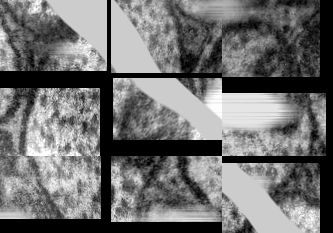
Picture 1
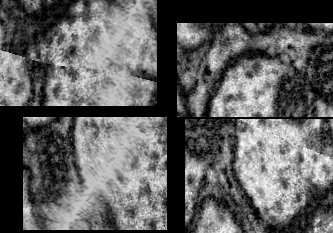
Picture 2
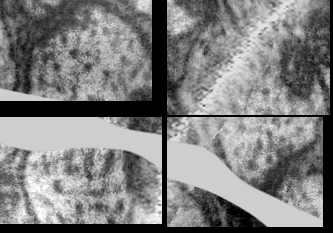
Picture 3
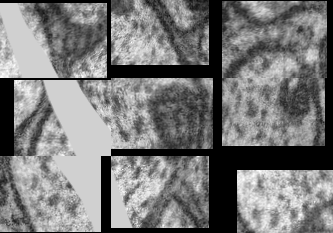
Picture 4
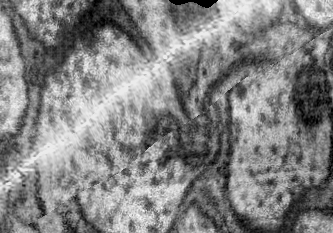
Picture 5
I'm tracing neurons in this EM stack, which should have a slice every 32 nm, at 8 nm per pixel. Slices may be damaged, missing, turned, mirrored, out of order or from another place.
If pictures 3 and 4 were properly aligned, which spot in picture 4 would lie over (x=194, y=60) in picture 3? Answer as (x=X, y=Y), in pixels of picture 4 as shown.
(x=203, y=47)

